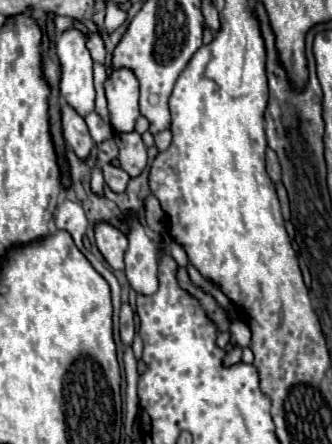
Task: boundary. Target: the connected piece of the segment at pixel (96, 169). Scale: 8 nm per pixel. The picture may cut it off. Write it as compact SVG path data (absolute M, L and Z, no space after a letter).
M96 159L96 161L92 163L92 191L94 191L94 193L98 193L98 195L102 195L102 187L104 187L102 165L100 165L100 161Z

